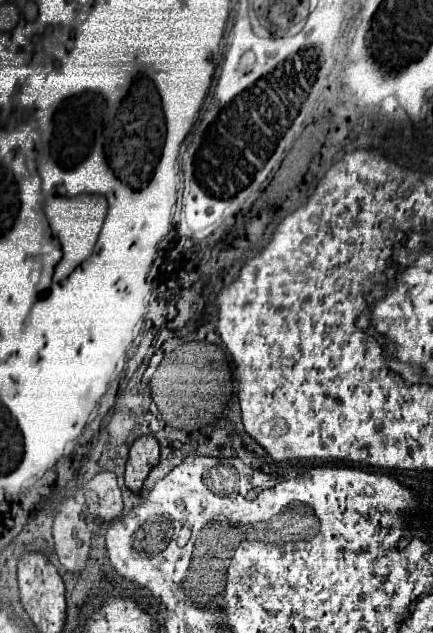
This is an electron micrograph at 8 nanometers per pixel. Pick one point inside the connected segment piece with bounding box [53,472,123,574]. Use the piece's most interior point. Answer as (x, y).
(99, 501)

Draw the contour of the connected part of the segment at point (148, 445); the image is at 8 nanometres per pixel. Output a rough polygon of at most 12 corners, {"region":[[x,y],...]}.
{"region":[[153,436],[133,442],[125,486],[141,494],[151,468],[159,464],[159,442]]}

